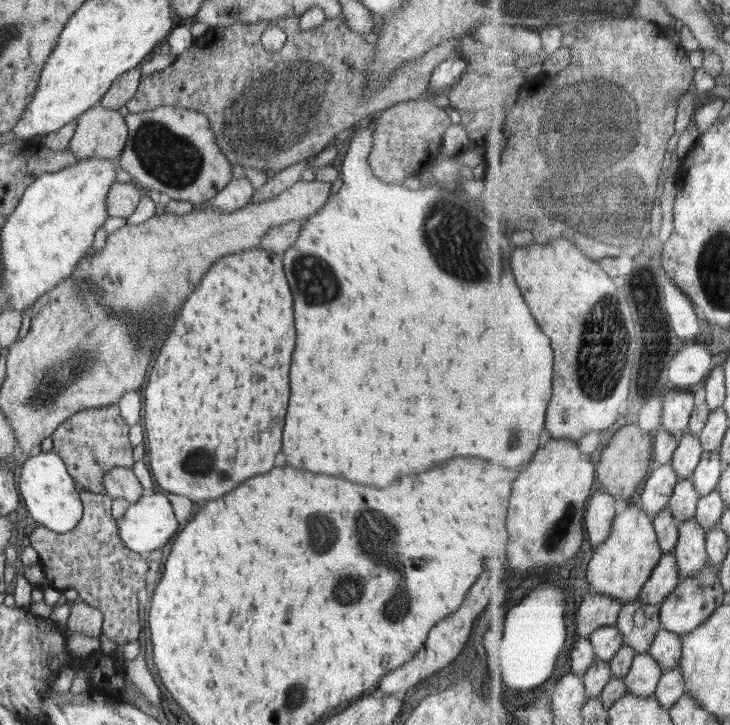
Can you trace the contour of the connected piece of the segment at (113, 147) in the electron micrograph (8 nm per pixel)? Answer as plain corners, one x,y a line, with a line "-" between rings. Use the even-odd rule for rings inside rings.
96,104
76,119
69,149
78,159
96,157
118,164
128,134
125,117
117,110

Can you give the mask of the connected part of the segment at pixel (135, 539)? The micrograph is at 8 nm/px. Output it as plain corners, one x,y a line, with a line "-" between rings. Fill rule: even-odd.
151,492
142,494
134,504
129,504
122,518
117,518
118,536
122,538
124,546
132,552
147,556
158,548
162,548
179,527
172,505
162,493

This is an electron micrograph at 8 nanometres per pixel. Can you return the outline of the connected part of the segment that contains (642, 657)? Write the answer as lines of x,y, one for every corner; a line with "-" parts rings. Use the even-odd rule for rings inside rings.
639,653
626,682
630,685
630,692
640,696
657,695
662,677
665,673
662,663
648,653

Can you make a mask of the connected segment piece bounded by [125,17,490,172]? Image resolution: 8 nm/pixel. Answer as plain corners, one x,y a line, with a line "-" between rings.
341,17
326,19
314,29
300,30
298,26
298,34
292,30
288,42
275,53
264,49
260,40
262,32
274,24
279,21
210,27
168,68
143,76
136,94
125,104
127,109
137,113
168,105
204,113
230,164
280,172
294,163
311,160
342,130
355,129
362,118
376,117
393,104
420,97
429,88
432,71
442,61
456,57
490,59
487,47
478,38
452,37
422,58
394,70
380,90
370,92
368,63
375,46
354,33

